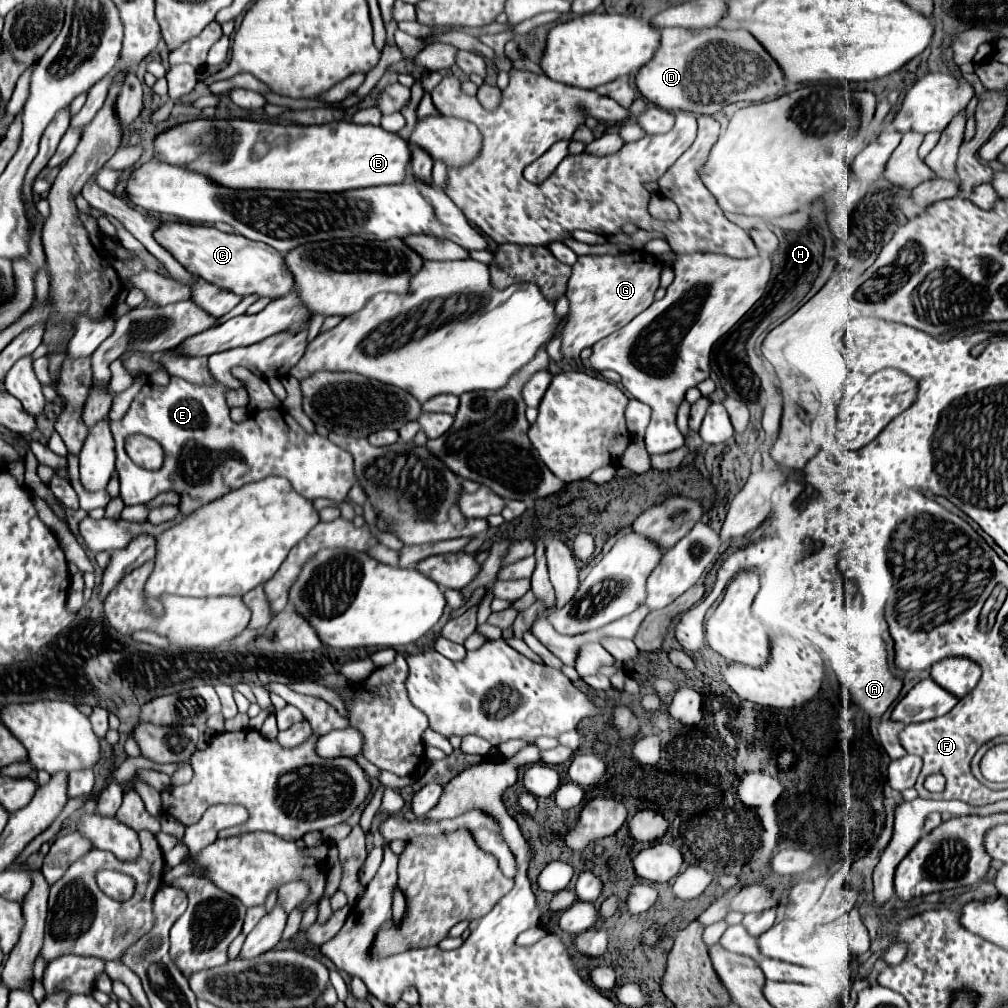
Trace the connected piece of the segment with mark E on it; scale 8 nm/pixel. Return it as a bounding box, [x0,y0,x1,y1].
[111,331,357,517]

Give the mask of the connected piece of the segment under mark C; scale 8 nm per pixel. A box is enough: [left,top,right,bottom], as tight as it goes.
[155,223,295,299]

